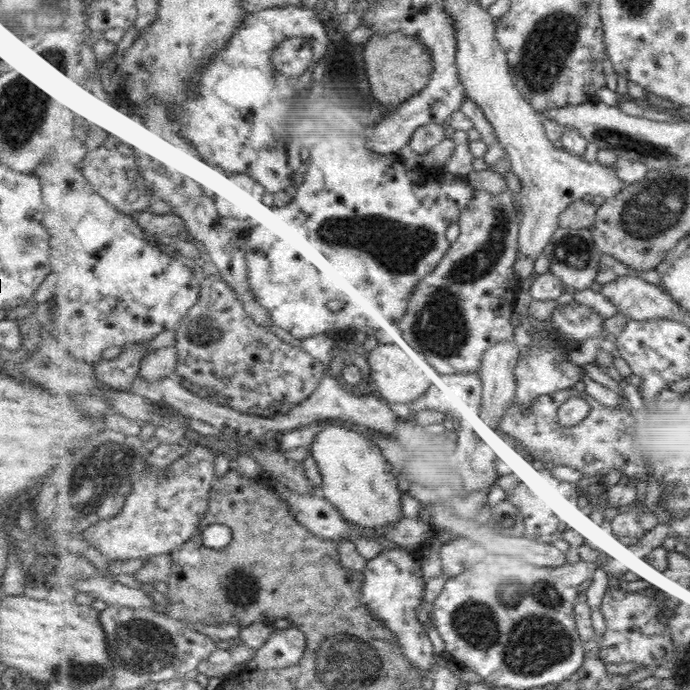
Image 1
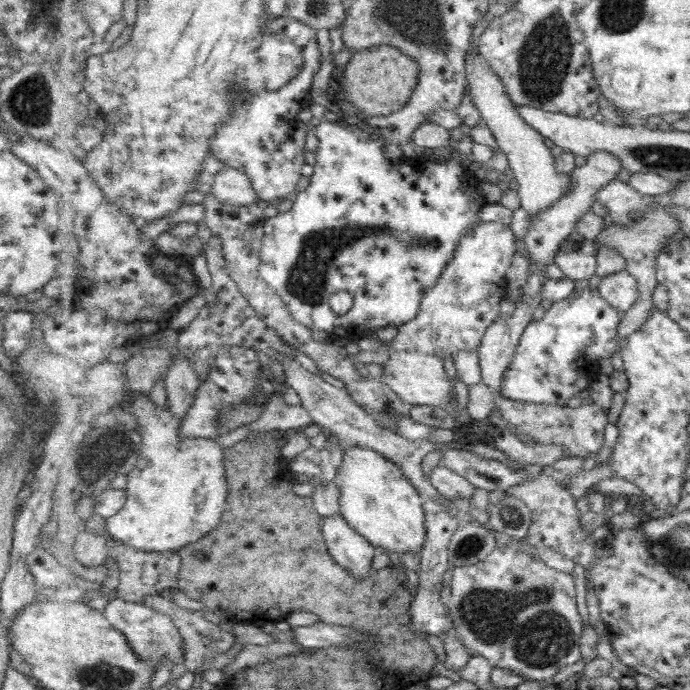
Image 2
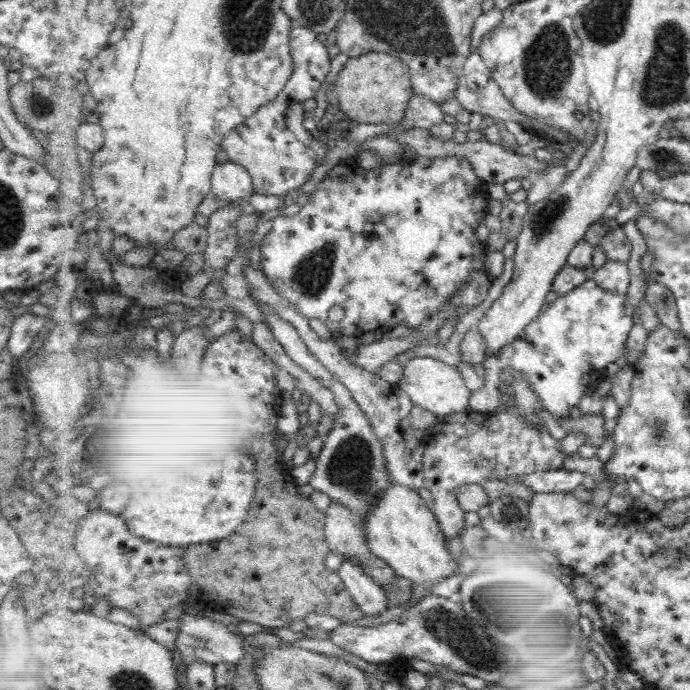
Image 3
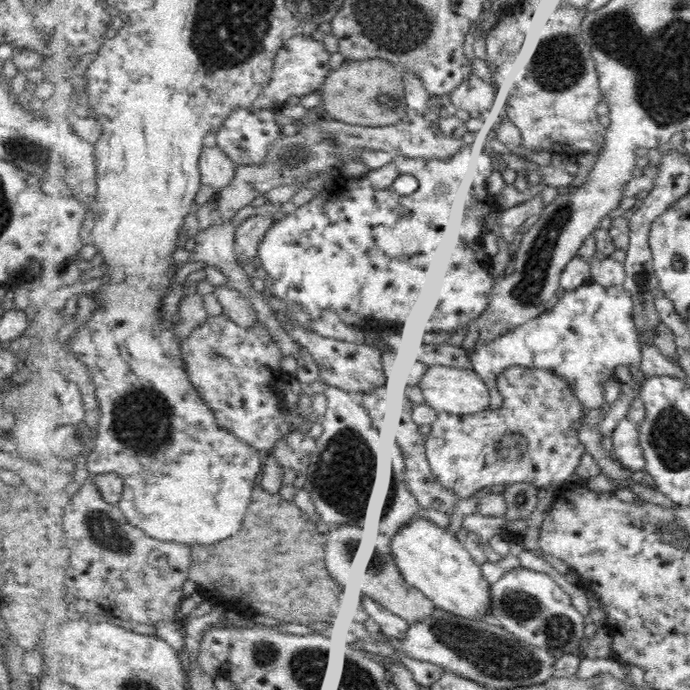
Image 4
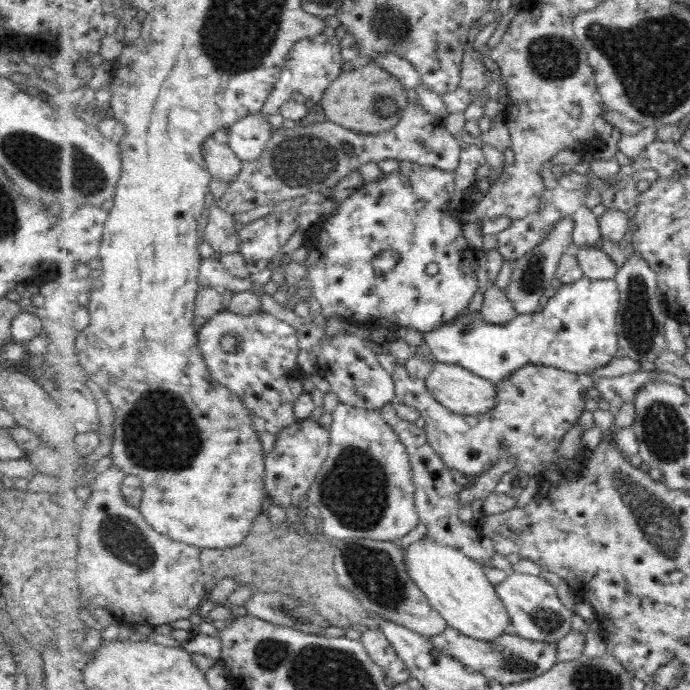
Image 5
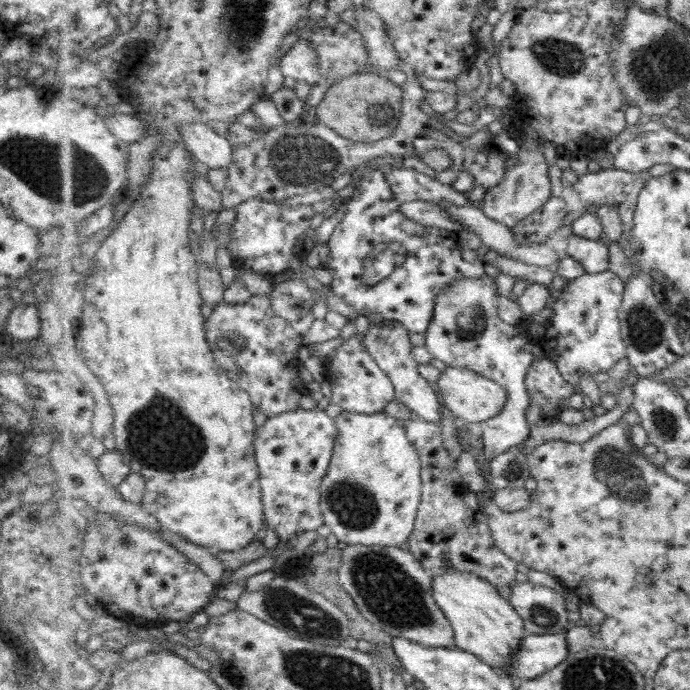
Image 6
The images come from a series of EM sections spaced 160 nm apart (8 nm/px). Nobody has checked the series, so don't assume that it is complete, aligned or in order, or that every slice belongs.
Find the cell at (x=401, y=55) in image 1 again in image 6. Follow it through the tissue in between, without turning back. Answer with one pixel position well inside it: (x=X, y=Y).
(x=367, y=108)

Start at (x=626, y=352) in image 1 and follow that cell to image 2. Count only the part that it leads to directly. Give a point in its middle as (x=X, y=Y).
(x=666, y=367)

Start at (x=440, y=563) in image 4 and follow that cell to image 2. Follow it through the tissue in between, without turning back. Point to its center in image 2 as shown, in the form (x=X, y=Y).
(x=378, y=500)

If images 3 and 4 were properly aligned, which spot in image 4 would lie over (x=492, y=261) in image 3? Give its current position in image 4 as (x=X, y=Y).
(x=497, y=263)

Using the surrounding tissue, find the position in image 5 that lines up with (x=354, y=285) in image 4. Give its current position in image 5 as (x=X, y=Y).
(x=364, y=288)

